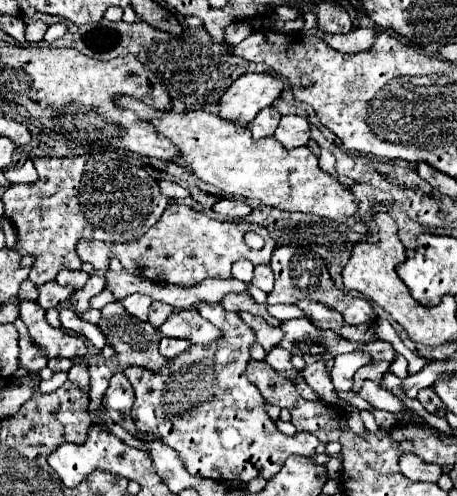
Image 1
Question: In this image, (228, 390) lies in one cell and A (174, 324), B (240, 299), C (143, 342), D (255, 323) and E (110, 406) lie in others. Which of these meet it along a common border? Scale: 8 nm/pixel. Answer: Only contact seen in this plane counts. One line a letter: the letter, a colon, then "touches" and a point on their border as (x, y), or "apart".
A: touches (212, 324)
B: touches (228, 309)
C: touches (146, 367)
D: touches (249, 327)
E: touches (131, 408)

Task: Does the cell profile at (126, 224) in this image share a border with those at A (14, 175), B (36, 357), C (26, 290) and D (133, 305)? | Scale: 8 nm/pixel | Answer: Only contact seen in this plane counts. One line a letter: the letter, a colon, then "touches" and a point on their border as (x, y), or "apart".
A: touches (33, 182)
B: apart
C: touches (33, 282)
D: apart

